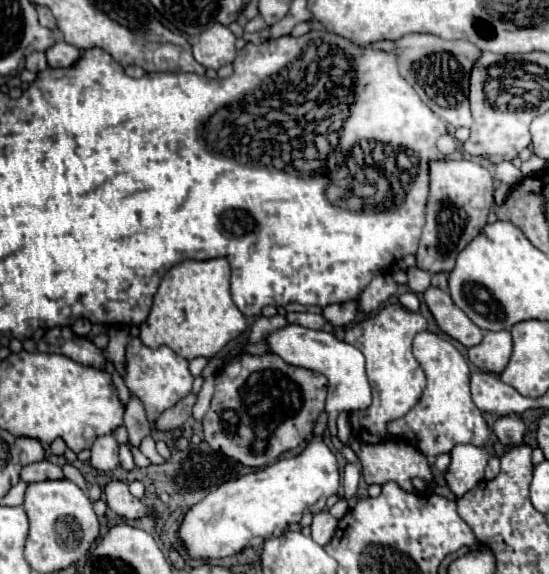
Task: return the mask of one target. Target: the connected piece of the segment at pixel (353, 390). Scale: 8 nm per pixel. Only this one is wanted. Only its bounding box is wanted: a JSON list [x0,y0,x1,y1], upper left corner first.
[266,324,372,463]

